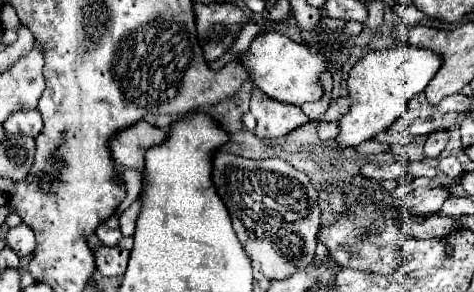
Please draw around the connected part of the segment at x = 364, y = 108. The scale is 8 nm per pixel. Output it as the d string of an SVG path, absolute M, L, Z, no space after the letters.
M409 45L367 53L349 71L347 89L351 109L339 119L341 129L335 141L341 147L357 147L363 141L373 139L377 133L387 131L393 121L405 113L409 99L423 93L423 89L429 85L429 81L441 67L439 59L441 57L429 49L415 49Z

